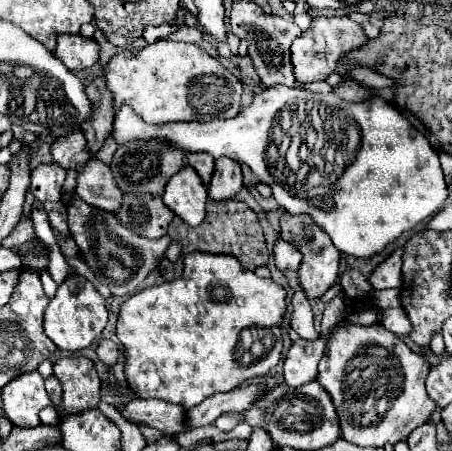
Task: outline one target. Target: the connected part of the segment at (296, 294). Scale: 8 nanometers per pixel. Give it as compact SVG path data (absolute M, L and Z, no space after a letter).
M287 271L285 275L287 275L287 283L289 283L291 289L293 289L293 299L291 299L291 303L293 303L293 313L291 313L291 321L289 321L289 323L291 323L291 327L299 333L299 337L313 341L313 339L319 337L319 333L317 333L315 327L313 327L311 303L309 303L309 299L305 297L303 289L299 287L297 275L295 275L293 271Z

